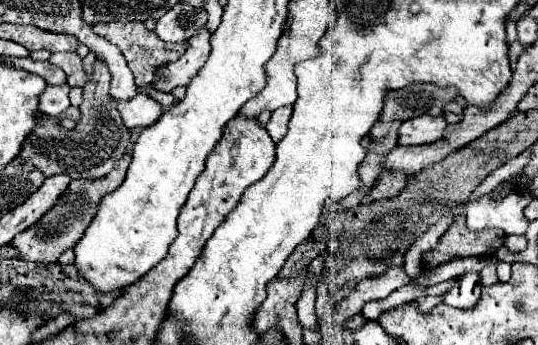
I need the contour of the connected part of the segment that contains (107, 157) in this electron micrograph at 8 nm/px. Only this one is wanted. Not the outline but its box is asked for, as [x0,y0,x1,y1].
[18,62,128,178]

